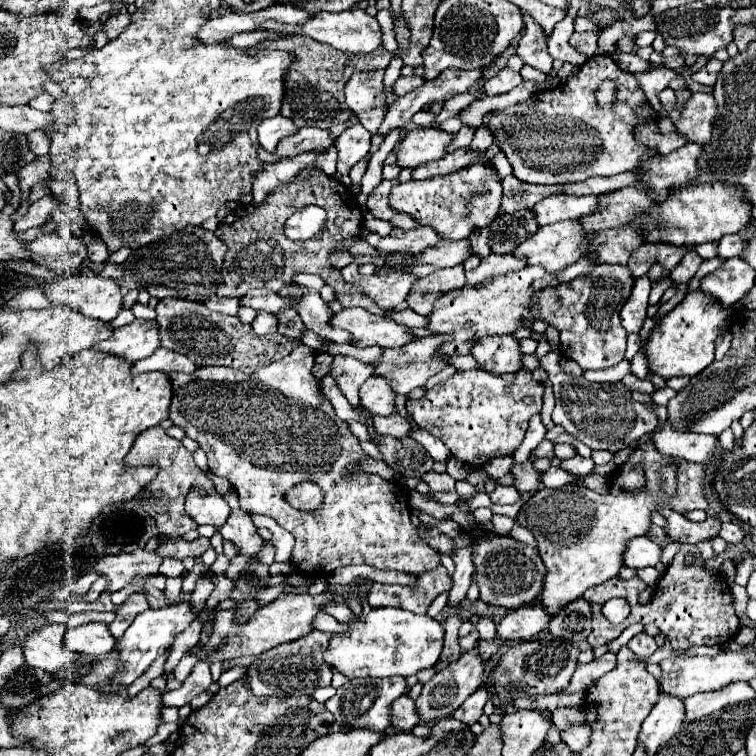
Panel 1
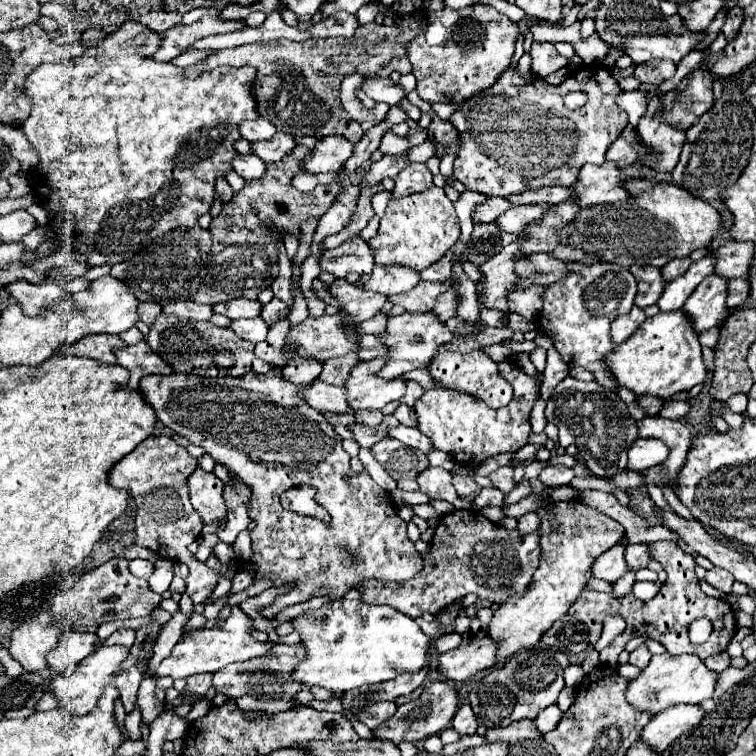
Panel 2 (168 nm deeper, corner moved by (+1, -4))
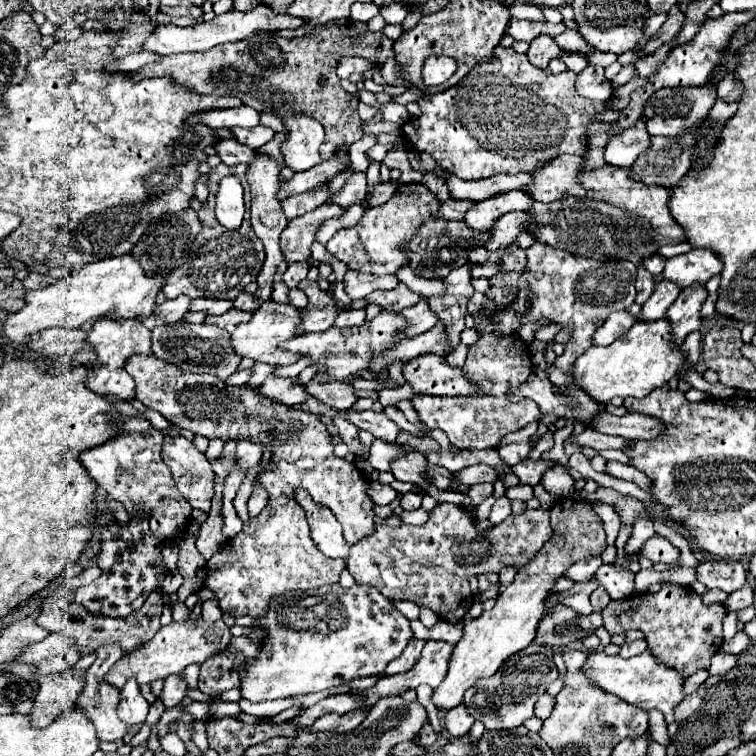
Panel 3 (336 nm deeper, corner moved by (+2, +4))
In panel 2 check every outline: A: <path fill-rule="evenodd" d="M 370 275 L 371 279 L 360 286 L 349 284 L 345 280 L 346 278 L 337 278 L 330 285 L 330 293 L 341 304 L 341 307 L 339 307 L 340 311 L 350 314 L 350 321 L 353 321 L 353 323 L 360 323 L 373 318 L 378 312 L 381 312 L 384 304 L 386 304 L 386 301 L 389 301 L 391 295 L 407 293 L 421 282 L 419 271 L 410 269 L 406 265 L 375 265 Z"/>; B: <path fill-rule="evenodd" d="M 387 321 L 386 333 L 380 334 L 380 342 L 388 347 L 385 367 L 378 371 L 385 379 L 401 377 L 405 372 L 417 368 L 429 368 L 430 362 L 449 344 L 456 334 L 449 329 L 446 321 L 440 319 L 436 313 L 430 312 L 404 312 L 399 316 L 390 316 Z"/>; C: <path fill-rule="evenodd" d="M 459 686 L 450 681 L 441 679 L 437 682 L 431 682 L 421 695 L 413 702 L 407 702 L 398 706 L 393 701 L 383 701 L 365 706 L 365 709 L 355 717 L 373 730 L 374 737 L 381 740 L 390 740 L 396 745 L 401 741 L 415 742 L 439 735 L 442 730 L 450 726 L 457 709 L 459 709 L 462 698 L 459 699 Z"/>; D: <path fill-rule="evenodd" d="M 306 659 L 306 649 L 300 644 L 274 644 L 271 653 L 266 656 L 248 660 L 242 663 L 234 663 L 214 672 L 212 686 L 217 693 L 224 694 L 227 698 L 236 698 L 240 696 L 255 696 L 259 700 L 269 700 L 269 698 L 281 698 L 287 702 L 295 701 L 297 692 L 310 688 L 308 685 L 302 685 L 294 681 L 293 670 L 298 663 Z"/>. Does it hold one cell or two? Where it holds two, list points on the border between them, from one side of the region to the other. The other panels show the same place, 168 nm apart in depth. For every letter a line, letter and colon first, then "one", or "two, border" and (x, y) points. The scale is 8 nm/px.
A: two, border (362, 284), (363, 287), (373, 292), (384, 293), (388, 297)
B: one
C: two, border (398, 706), (396, 712), (388, 720), (382, 722), (373, 730)
D: one

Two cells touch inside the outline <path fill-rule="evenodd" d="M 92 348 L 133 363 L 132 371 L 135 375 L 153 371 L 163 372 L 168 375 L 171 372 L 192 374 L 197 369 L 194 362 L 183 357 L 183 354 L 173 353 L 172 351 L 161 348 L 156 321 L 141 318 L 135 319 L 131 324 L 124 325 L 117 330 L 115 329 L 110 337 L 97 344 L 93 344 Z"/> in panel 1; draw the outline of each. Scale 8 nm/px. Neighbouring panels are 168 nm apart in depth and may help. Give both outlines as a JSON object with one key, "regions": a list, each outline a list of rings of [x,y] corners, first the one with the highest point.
{"regions":[[[[141,318],[115,329],[106,340],[92,345],[94,350],[125,359],[131,363],[151,356],[154,350],[160,347],[156,321]]],[[[161,347],[155,349],[151,356],[133,362],[132,366],[135,375],[153,371],[168,375],[171,372],[192,374],[196,369],[194,362],[183,357],[183,354],[173,353]]]]}

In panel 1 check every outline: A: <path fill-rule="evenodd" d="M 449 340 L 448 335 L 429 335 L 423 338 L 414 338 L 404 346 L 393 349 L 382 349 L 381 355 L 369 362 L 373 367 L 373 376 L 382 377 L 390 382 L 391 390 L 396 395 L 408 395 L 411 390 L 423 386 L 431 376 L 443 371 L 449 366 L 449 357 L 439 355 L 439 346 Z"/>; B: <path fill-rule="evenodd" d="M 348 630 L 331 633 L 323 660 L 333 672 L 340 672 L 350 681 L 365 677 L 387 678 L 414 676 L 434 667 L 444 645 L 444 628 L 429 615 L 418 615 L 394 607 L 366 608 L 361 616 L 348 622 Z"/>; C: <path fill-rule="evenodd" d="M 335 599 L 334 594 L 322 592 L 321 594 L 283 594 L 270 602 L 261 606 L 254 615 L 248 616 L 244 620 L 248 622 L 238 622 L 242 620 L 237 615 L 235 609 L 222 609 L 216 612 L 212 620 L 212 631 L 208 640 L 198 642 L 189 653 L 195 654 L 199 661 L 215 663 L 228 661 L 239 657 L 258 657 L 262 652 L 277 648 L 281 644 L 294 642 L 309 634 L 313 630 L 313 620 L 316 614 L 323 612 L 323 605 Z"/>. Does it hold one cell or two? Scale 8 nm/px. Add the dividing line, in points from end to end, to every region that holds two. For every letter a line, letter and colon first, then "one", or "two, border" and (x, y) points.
A: one
B: one
C: one

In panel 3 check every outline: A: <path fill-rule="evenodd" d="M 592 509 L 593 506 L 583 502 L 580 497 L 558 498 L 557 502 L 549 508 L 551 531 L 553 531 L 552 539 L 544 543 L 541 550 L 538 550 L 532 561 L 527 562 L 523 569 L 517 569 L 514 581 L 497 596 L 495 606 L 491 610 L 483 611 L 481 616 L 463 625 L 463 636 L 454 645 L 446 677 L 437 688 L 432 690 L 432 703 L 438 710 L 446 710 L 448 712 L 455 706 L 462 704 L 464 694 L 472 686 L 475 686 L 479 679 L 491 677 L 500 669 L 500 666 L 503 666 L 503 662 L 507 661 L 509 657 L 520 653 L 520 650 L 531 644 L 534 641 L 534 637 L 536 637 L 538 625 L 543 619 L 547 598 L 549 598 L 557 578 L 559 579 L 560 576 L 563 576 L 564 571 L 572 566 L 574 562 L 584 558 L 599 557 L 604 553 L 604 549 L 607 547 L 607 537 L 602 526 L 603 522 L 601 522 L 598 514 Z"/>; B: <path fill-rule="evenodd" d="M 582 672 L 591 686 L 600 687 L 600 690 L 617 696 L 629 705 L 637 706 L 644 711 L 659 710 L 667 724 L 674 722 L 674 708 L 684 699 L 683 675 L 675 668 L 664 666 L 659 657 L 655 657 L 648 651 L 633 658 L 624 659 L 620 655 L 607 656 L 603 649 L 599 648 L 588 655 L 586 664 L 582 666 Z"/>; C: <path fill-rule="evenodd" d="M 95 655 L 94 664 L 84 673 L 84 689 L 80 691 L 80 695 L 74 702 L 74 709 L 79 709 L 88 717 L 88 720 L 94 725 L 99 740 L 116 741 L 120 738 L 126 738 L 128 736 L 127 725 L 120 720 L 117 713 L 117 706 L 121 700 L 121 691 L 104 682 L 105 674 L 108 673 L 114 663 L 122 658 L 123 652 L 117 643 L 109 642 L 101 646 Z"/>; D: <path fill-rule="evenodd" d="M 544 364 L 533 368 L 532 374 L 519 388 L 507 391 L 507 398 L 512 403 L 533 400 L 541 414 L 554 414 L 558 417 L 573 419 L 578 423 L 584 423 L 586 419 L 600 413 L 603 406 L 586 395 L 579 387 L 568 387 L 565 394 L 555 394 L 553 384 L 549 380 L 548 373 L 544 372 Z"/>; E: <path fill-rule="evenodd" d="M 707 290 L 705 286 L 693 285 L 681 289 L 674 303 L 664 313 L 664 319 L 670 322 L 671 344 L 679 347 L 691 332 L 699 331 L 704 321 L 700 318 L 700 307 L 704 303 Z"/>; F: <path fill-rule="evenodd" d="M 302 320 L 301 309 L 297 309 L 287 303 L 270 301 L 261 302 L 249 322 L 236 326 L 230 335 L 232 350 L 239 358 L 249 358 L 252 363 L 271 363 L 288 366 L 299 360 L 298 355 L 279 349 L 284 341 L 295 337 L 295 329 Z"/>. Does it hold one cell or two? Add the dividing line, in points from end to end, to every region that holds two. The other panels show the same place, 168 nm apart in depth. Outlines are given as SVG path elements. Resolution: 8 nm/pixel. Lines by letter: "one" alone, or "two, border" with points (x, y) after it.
A: one
B: one
C: one
D: one
E: one
F: one

